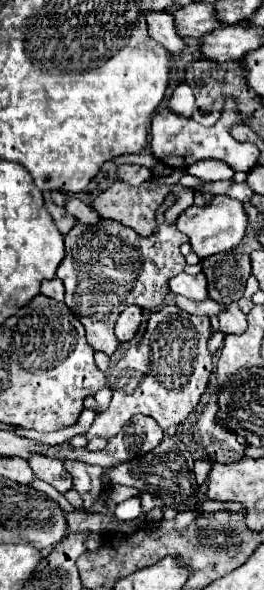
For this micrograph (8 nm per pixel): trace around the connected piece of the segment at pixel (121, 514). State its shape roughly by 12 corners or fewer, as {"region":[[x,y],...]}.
{"region":[[137,496],[117,504],[119,520],[133,520],[141,514]]}

